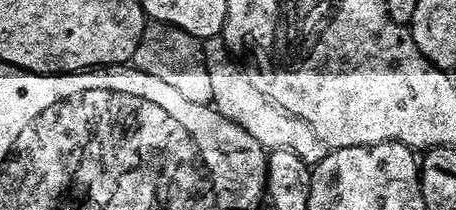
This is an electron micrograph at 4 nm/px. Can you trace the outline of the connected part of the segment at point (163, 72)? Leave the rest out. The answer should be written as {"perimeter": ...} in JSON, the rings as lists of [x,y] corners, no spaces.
{"perimeter":[[[151,22],[143,29],[143,37],[133,54],[130,63],[139,72],[153,74],[153,78],[161,78],[173,90],[178,90],[189,102],[211,104],[213,85],[209,83],[209,70],[203,60],[203,49],[200,41],[180,28],[172,28],[170,24]]]}

